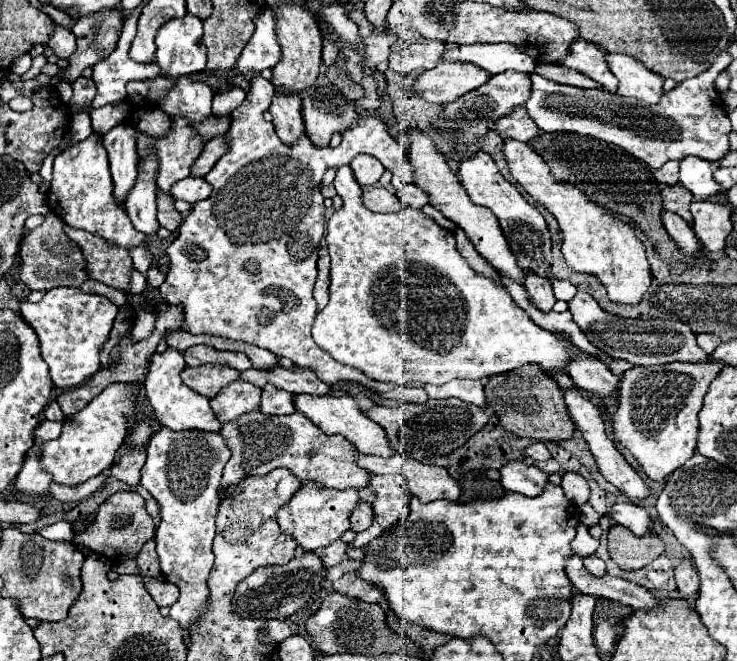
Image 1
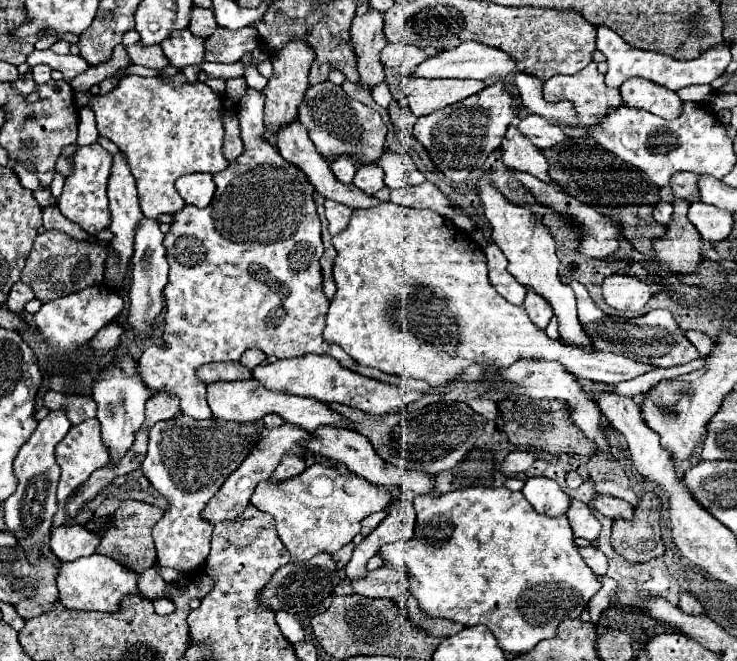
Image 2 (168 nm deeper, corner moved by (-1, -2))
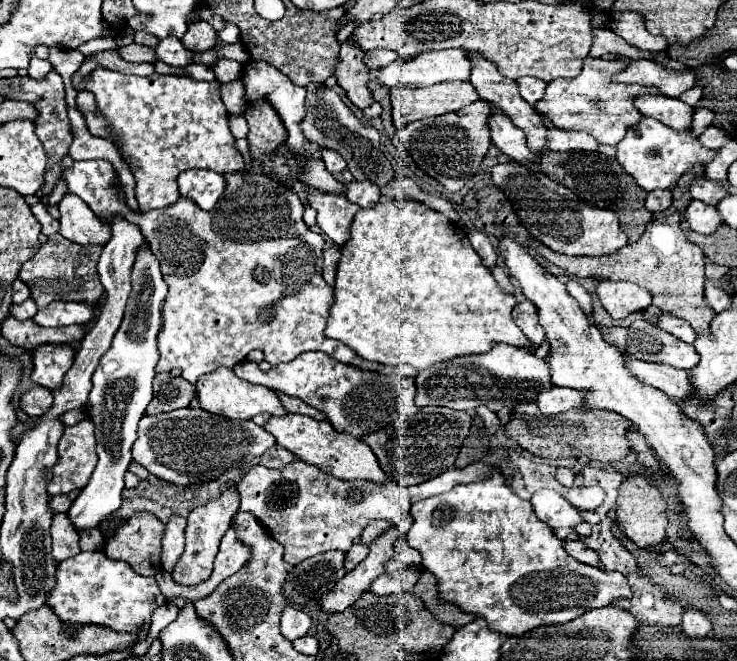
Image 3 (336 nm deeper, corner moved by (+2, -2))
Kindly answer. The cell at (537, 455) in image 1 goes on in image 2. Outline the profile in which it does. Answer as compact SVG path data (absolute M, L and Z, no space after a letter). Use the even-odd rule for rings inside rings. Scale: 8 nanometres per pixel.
M512 451L512 453L508 453L508 457L502 463L502 471L504 473L528 471L536 459L538 459L538 455L534 451Z

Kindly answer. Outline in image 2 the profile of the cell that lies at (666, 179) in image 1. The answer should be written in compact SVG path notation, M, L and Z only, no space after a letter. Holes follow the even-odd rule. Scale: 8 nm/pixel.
M674 173L670 181L670 189L674 197L682 197L688 201L698 201L698 189L696 189L696 175L692 173Z

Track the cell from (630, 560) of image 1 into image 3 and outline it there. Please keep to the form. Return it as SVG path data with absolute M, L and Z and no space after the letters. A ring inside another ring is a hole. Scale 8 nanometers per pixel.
M635 473L629 475L621 487L619 487L619 499L617 499L617 525L625 533L627 539L631 539L639 547L649 547L663 543L667 539L665 527L669 523L667 517L667 501L661 495L659 487L649 481L649 475Z

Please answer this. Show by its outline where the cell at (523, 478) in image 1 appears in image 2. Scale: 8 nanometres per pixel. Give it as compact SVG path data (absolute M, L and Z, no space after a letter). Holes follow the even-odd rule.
M528 477L524 481L522 495L538 513L544 513L550 517L564 515L570 505L568 495L560 489L560 485L554 479L548 479L548 477Z

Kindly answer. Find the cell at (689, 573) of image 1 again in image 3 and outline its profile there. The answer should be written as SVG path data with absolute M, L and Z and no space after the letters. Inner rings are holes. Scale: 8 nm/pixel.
M685 609L683 611L683 621L681 621L681 629L687 637L709 637L711 635L711 621L707 619L705 613L697 611L697 609Z

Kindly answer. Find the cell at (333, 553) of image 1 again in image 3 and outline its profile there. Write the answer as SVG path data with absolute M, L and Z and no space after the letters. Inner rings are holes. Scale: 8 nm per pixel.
M353 545L349 551L347 551L347 559L345 559L345 569L347 571L351 571L359 561L363 561L365 557L367 557L367 553L369 553L369 547L365 547L365 545Z

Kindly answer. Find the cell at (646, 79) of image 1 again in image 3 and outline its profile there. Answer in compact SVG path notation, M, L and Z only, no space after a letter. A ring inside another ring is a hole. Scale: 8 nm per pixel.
M641 95L635 99L635 107L645 115L661 121L673 131L689 131L693 121L693 107L679 99L665 95Z

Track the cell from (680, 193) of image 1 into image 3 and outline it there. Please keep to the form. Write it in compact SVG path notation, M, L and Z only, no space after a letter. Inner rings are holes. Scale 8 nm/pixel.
M669 215L657 221L651 221L637 243L625 245L613 255L605 257L569 257L547 249L537 241L529 241L531 247L539 251L549 263L565 269L575 277L593 277L593 279L609 279L609 281L633 281L645 289L649 289L653 297L653 305L659 307L663 313L671 313L679 319L689 321L697 335L709 333L709 325L715 313L705 305L703 295L703 253L697 245L689 243L677 215Z

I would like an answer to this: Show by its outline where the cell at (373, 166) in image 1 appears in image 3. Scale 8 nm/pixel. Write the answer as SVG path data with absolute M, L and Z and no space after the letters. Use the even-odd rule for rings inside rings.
M353 181L347 187L347 199L359 207L373 207L379 203L379 187L373 185L371 181Z

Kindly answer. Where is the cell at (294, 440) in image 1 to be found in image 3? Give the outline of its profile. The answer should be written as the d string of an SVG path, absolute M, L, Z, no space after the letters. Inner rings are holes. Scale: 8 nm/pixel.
M239 477L231 483L229 489L225 489L221 493L221 497L209 501L203 507L197 507L189 513L187 529L185 529L185 551L181 555L181 561L177 561L177 565L173 569L175 583L185 585L185 587L193 587L193 585L199 585L199 583L209 579L209 575L213 571L213 559L219 551L220 541L225 535L225 529L229 529L231 517L239 511L239 495L237 495L237 489L235 489L237 481L239 481Z

